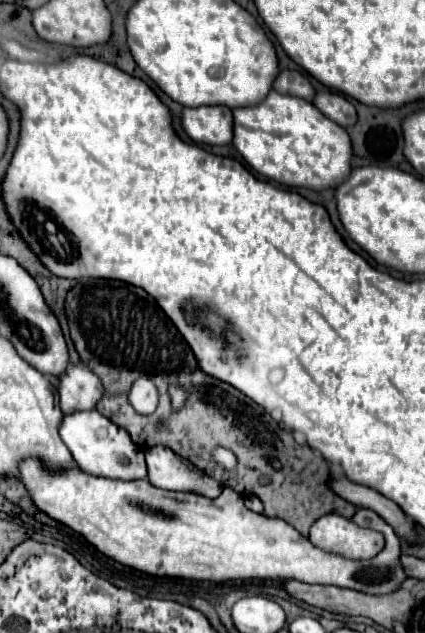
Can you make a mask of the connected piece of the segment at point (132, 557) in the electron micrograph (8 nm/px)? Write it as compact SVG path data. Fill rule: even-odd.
M25 458L19 466L19 482L29 492L33 504L45 512L49 518L73 528L87 542L91 542L99 552L121 562L123 566L135 568L151 576L171 576L171 578L189 578L189 580L245 580L245 578L271 578L271 580L299 580L307 584L335 584L341 588L353 588L365 594L385 594L397 590L405 580L405 572L397 562L401 554L399 538L395 530L370 509L357 510L352 521L362 528L370 528L384 535L385 548L369 562L345 562L345 558L335 554L325 554L315 548L305 536L297 534L293 526L279 518L265 518L245 508L243 498L224 487L219 498L205 498L201 494L189 492L169 492L155 488L149 480L113 480L87 474L85 470L61 468L51 470L41 458Z

